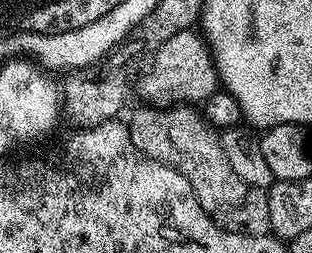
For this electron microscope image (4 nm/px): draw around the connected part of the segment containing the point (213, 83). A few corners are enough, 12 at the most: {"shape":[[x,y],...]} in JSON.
{"shape":[[203,34],[153,50],[138,89],[154,107],[194,107],[219,92]]}

